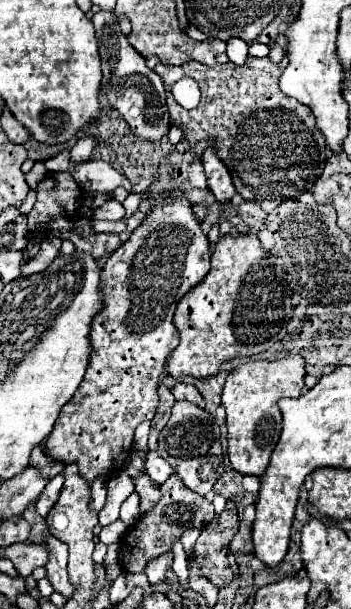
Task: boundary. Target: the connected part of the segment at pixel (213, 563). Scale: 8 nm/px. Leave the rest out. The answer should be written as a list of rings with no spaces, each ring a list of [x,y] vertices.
[[[227,501],[227,509],[203,527],[197,543],[195,557],[201,573],[209,577],[217,587],[227,587],[233,579],[233,573],[227,563],[227,545],[239,529],[239,517],[233,501]]]

